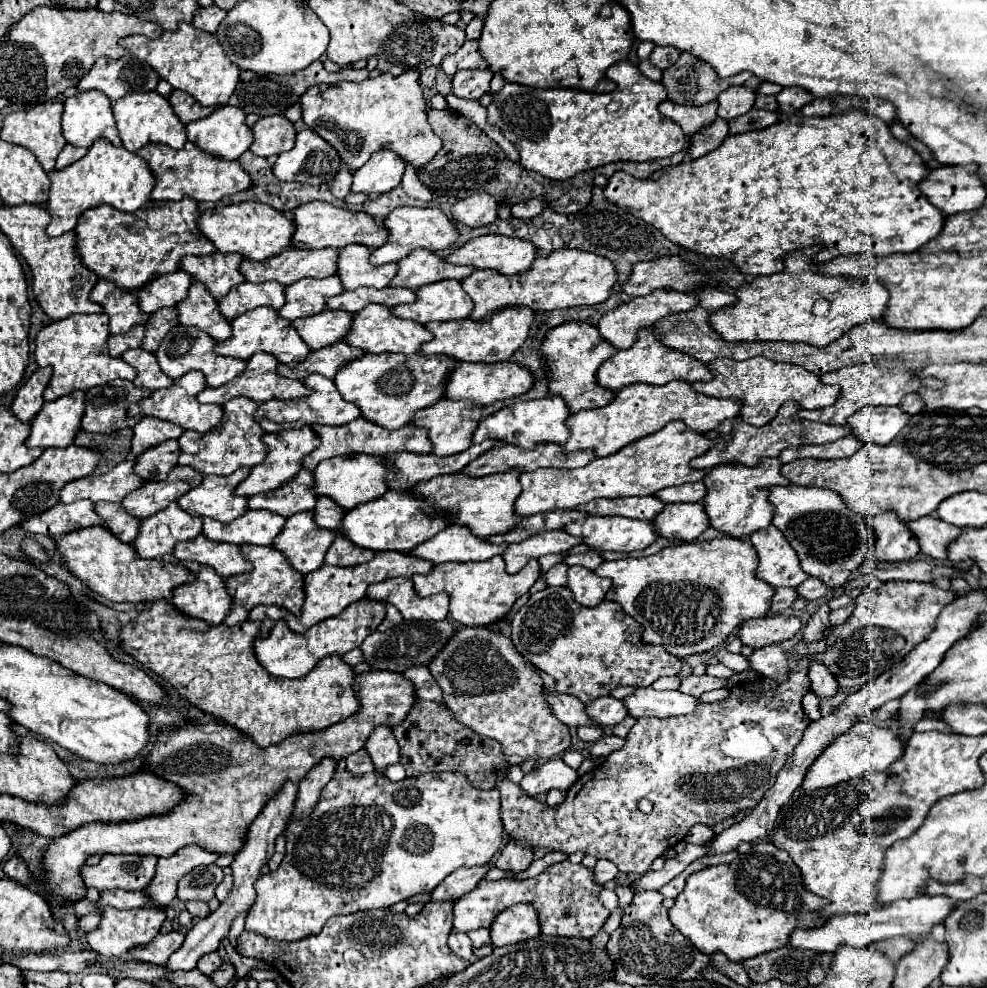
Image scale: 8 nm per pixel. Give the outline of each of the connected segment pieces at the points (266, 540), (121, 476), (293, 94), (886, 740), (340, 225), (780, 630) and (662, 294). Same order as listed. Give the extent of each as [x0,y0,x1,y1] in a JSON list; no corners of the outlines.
[[204,510,286,546],[60,460,142,504],[230,60,370,116],[800,722,904,792],[292,202,388,250],[736,614,802,650],[598,288,700,350]]

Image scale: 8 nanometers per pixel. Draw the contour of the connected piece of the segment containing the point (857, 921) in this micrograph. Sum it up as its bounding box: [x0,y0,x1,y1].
[788,896,958,952]

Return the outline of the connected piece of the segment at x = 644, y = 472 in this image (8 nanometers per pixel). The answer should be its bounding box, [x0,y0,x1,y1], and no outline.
[516,420,714,516]

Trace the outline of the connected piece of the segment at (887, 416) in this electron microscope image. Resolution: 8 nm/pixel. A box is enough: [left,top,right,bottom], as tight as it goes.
[848,406,910,444]

